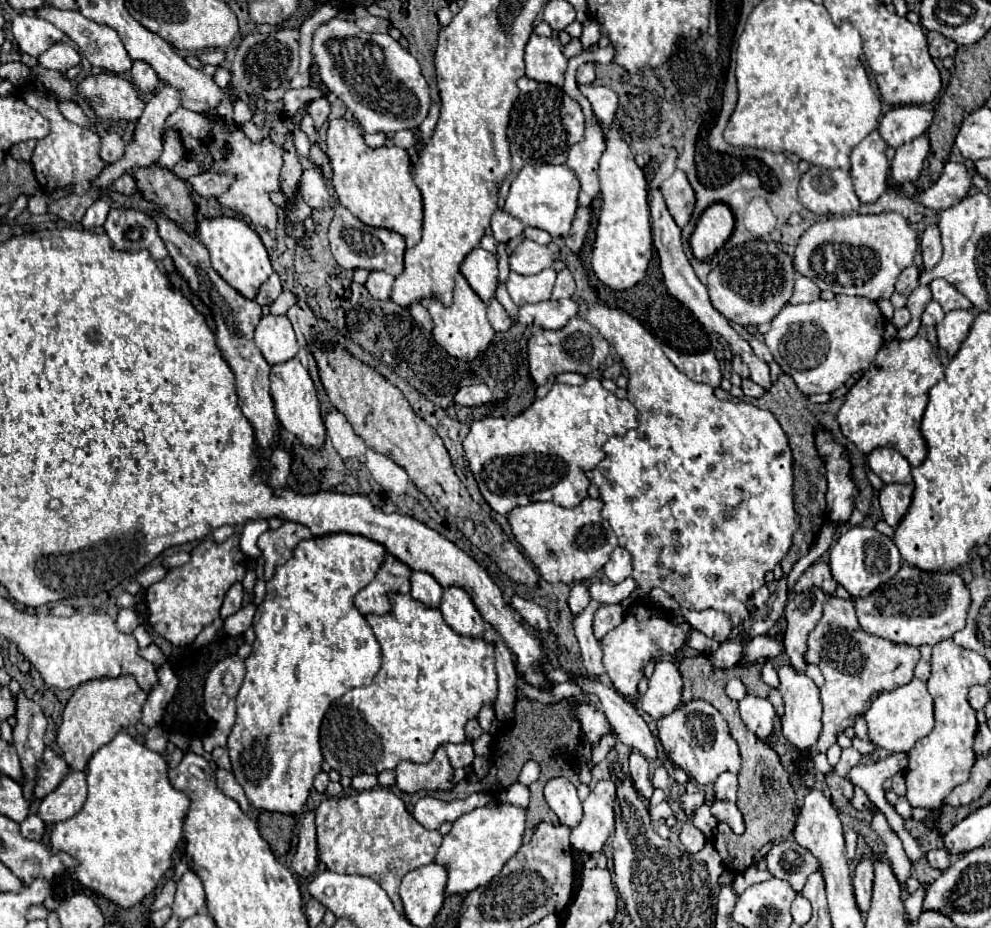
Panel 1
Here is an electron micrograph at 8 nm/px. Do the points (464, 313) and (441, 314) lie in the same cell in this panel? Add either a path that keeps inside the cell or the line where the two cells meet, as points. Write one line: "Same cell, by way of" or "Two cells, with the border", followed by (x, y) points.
Same cell, by way of (452, 317)

